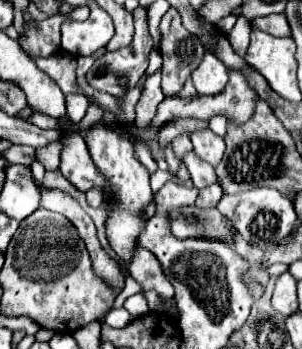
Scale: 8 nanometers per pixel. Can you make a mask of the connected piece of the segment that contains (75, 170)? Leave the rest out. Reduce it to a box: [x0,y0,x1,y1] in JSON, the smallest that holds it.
[60,132,106,196]

